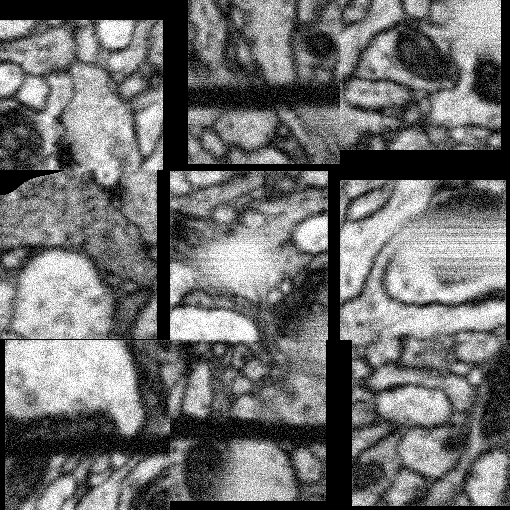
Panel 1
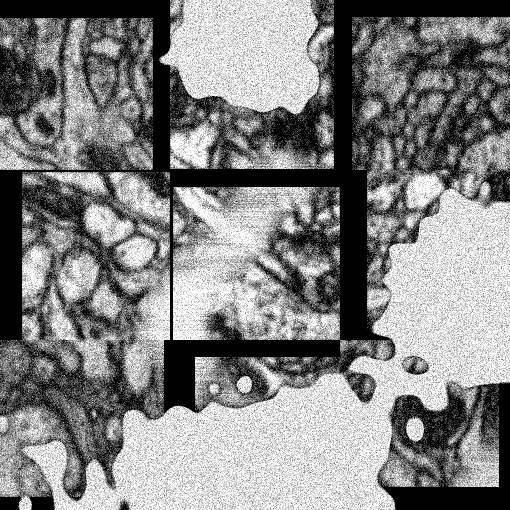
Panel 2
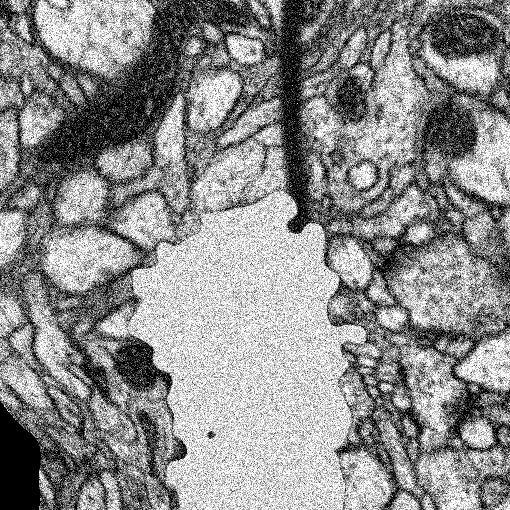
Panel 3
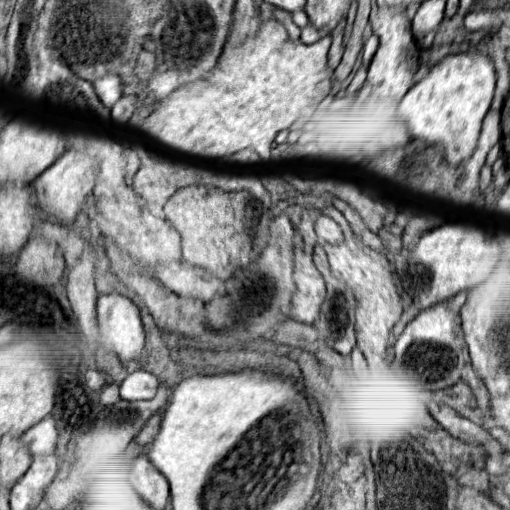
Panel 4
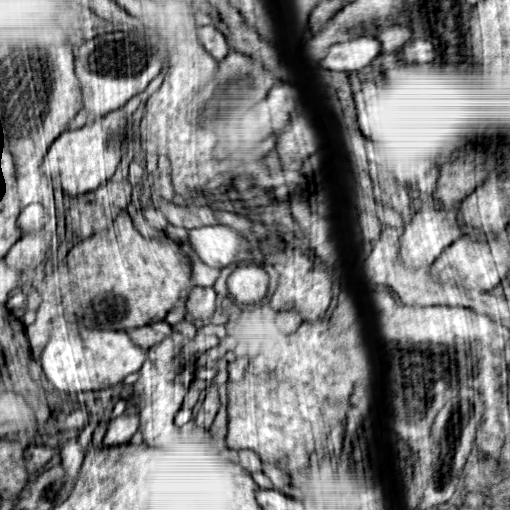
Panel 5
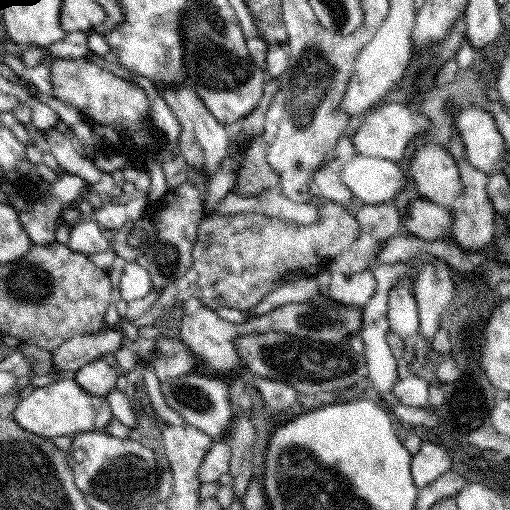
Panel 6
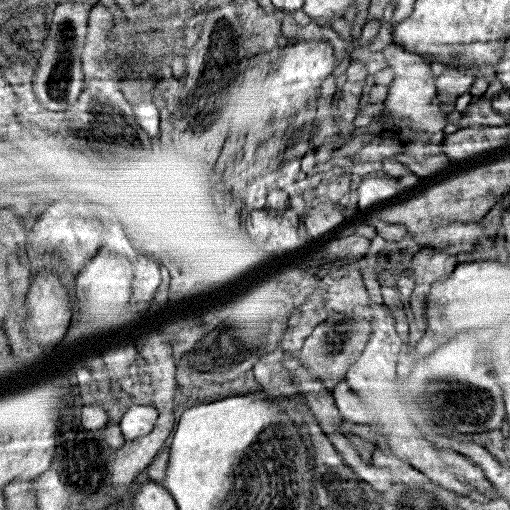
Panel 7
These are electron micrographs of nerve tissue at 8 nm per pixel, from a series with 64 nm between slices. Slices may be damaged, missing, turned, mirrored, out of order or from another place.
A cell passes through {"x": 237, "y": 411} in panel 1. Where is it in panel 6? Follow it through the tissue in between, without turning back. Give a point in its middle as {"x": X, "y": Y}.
{"x": 61, "y": 150}

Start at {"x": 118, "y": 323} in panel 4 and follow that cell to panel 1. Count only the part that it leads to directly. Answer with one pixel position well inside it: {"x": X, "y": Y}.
{"x": 320, "y": 235}

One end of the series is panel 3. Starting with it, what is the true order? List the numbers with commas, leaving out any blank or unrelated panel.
3, 4, 5, 7, 6, 2, 1

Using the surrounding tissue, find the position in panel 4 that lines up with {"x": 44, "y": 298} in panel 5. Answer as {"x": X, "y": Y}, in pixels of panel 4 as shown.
{"x": 474, "y": 183}

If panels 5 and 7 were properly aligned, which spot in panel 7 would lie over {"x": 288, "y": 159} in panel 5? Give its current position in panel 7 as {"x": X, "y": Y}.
{"x": 285, "y": 290}

